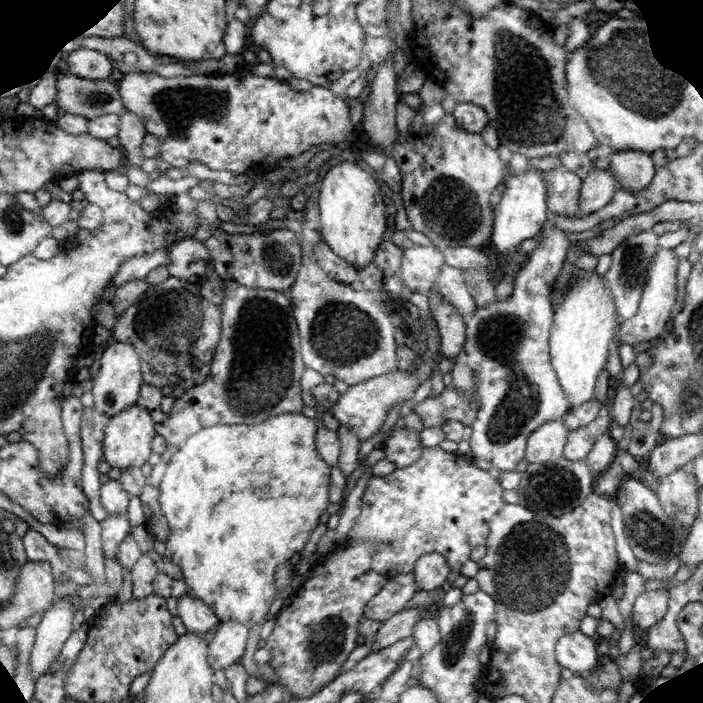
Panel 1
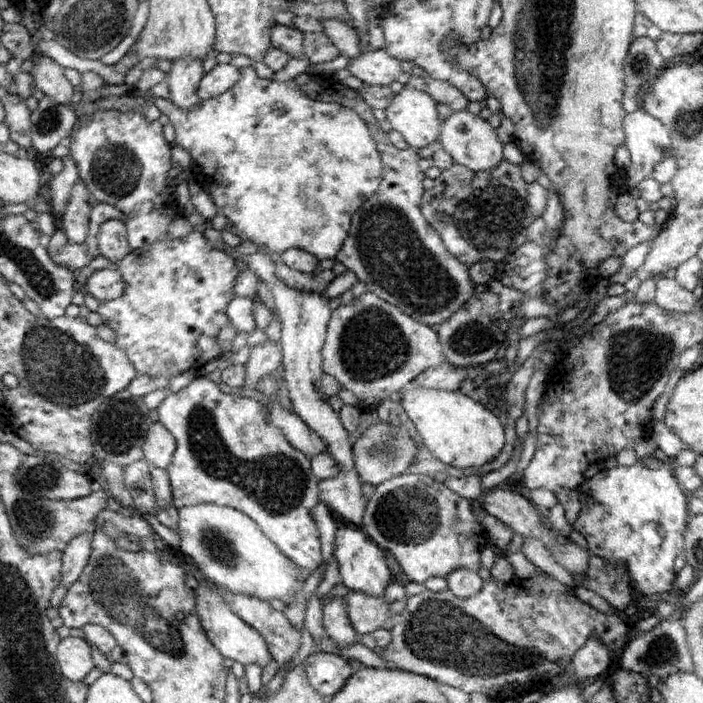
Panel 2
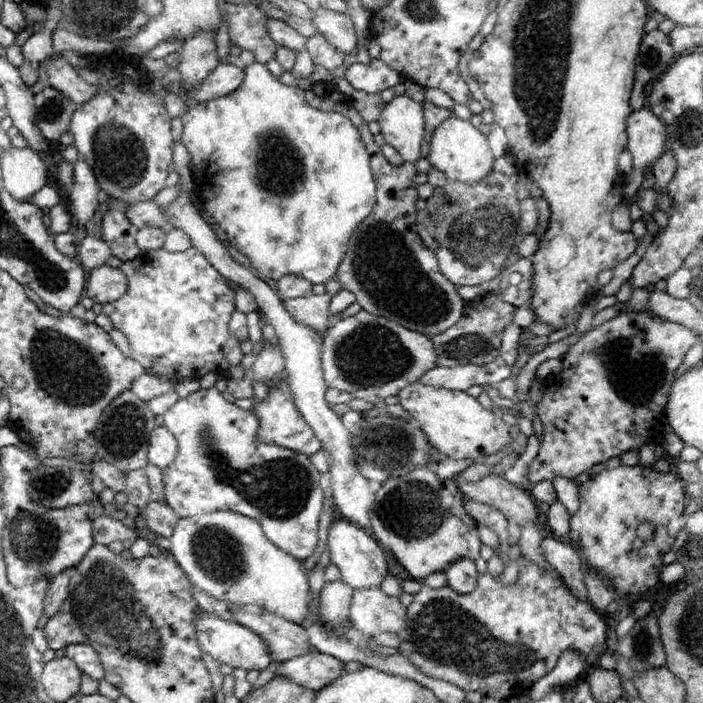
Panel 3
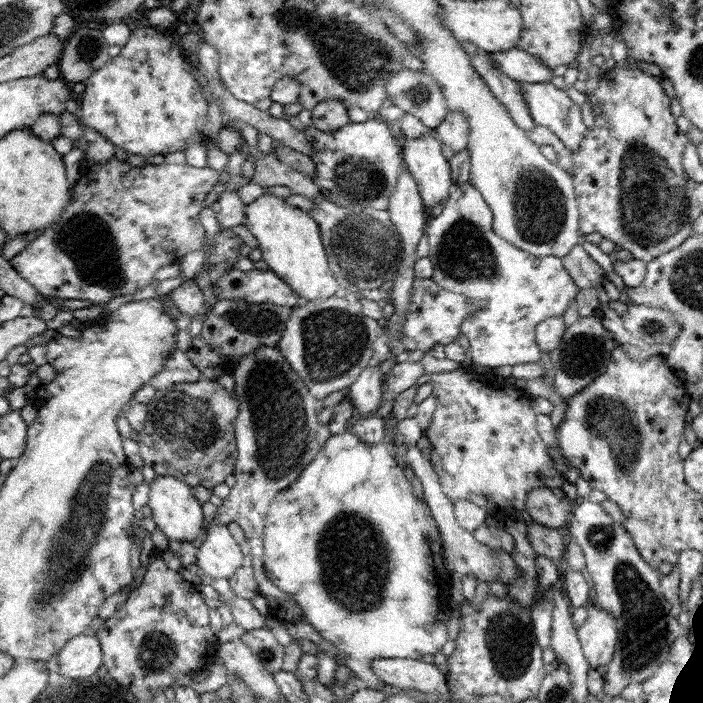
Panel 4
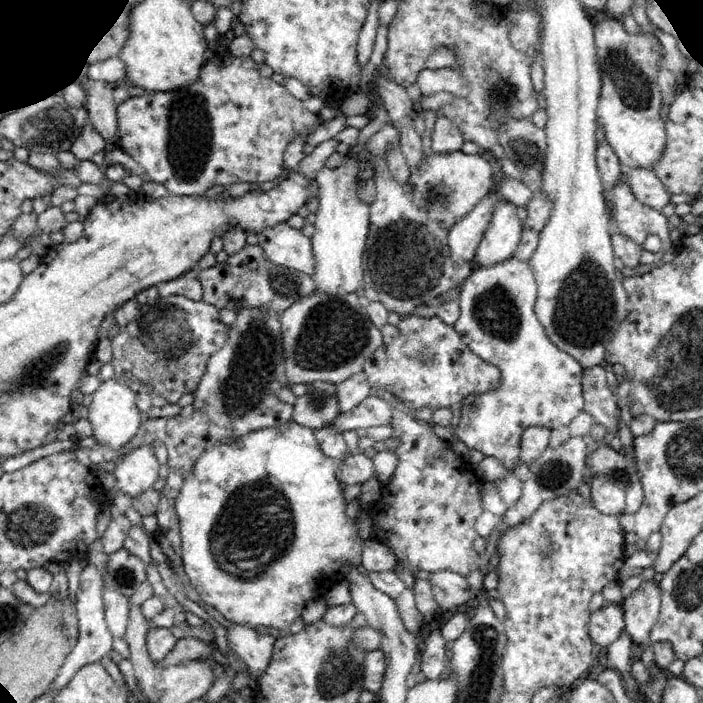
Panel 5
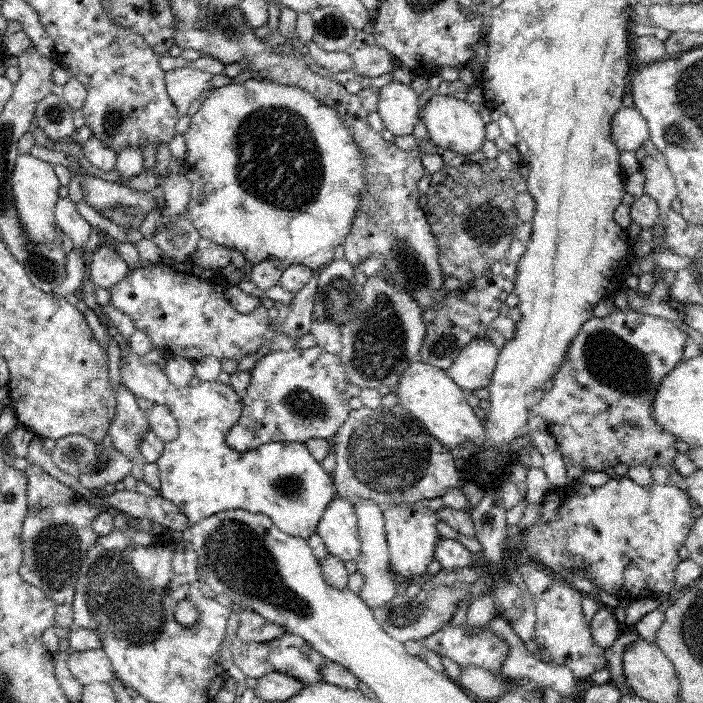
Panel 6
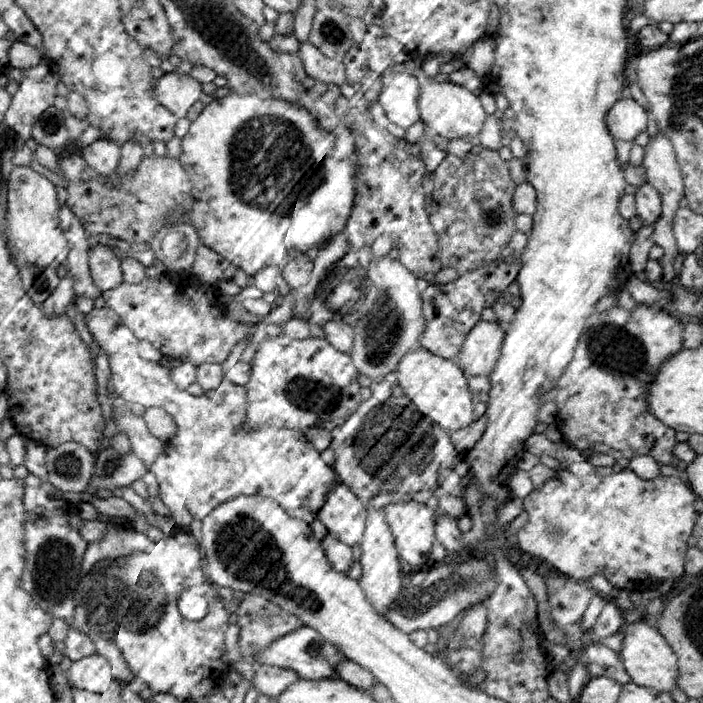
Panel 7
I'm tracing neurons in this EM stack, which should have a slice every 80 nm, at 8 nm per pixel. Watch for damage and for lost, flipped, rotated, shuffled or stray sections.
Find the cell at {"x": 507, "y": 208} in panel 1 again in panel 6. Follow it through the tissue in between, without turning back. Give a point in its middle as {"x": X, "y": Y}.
{"x": 340, "y": 530}

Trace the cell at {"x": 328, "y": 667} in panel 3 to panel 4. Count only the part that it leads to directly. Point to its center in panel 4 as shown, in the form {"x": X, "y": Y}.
{"x": 521, "y": 66}

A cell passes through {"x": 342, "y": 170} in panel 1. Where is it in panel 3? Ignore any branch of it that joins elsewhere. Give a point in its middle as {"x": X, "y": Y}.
{"x": 457, "y": 424}

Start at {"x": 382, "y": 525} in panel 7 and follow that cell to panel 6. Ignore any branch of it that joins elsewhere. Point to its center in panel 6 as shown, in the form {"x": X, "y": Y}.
{"x": 379, "y": 590}

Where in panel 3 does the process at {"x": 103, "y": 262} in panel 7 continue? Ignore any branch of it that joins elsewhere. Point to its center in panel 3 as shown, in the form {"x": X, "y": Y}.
{"x": 107, "y": 283}

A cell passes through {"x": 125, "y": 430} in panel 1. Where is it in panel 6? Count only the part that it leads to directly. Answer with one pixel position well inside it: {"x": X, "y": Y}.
{"x": 398, "y": 106}

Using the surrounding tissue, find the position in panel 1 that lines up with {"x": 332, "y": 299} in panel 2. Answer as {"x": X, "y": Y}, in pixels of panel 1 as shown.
{"x": 337, "y": 392}

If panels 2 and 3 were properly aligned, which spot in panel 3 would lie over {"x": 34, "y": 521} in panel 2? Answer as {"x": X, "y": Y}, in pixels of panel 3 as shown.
{"x": 29, "y": 536}

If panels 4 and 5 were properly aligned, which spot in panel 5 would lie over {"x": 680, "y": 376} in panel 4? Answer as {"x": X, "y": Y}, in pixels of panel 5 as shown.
{"x": 632, "y": 538}

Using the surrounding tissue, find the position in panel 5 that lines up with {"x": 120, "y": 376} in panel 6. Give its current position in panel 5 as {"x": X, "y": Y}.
{"x": 520, "y": 512}

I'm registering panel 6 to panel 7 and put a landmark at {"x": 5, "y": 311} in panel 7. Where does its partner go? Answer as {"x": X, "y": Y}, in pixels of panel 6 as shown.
{"x": 9, "y": 302}

